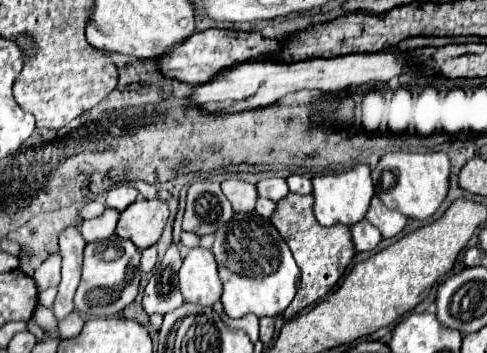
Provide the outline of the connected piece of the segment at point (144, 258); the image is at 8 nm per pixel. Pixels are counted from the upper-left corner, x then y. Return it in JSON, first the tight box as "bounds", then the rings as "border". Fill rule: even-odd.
{"bounds":[140,246,156,272],"border":[[[150,246],[146,250],[142,250],[142,256],[140,256],[140,270],[142,272],[150,272],[156,264],[156,246]]]}

